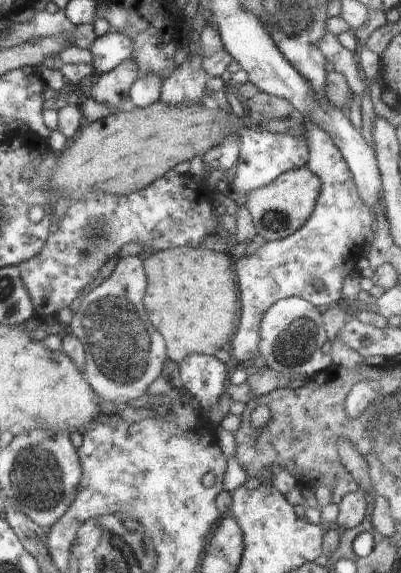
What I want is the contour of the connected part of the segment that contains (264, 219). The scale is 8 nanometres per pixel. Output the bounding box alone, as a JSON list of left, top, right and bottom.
[241,167,321,241]

